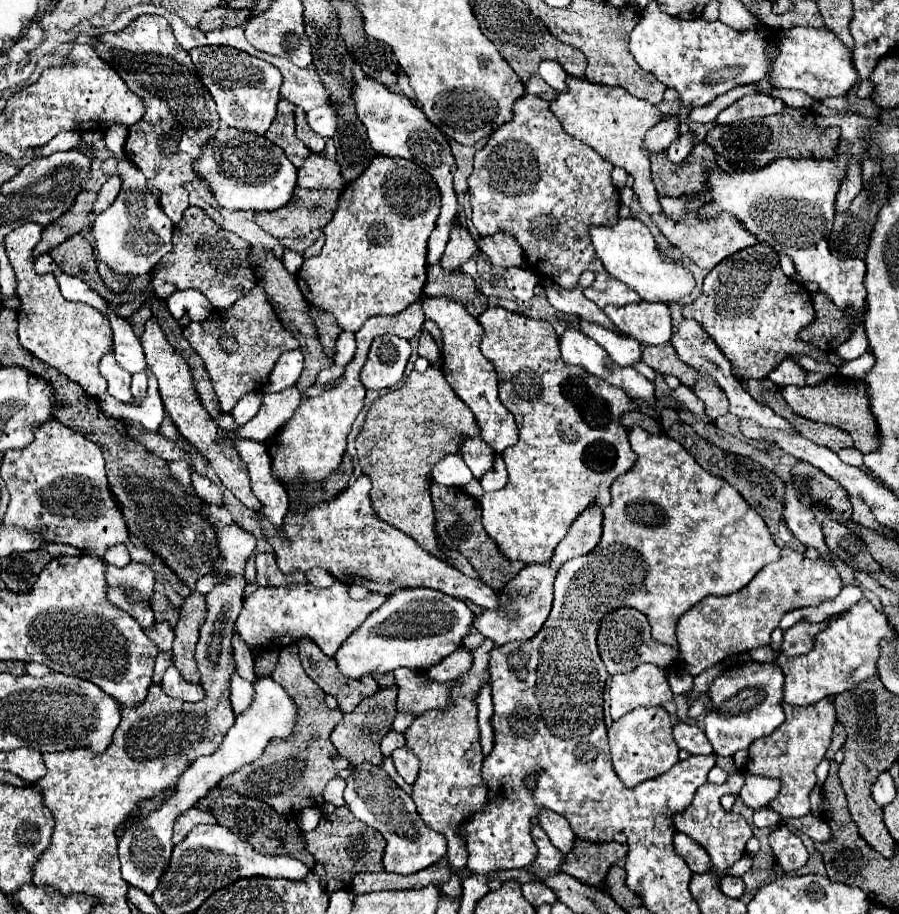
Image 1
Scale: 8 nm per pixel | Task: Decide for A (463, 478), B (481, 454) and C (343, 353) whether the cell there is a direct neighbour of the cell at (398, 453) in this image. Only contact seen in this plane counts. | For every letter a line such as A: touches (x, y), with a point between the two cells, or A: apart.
A: touches (437, 462)
B: touches (463, 438)
C: apart

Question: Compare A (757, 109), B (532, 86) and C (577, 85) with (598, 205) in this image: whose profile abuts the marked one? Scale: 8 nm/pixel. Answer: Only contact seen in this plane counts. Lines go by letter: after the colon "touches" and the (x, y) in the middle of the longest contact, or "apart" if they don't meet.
A: apart
B: touches (537, 95)
C: touches (578, 138)

